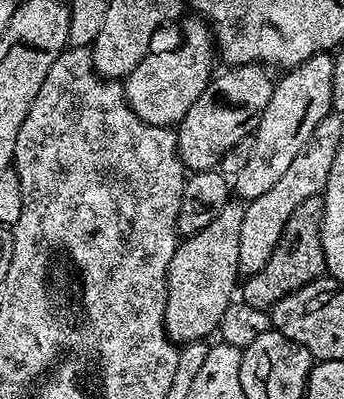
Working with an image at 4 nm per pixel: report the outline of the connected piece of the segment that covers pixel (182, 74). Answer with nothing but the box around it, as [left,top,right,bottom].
[123,22,215,127]

